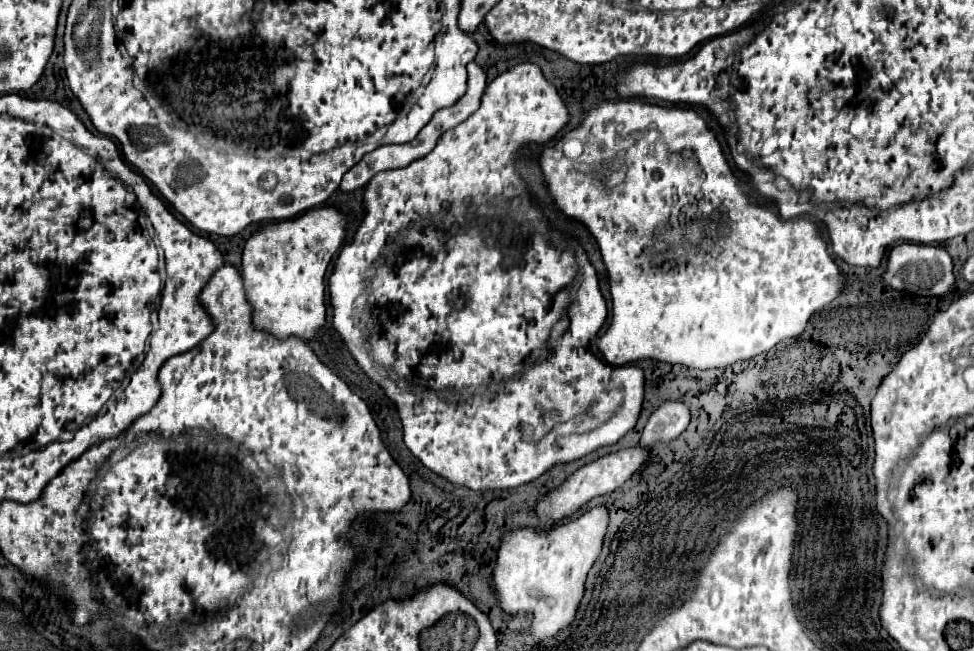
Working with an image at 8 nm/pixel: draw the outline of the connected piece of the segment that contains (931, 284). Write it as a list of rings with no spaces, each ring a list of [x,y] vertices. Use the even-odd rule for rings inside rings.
[[[897,244],[891,248],[887,272],[883,274],[883,282],[893,286],[895,290],[905,290],[911,294],[925,294],[925,296],[943,296],[955,284],[953,274],[953,258],[941,246],[927,246],[927,244]]]

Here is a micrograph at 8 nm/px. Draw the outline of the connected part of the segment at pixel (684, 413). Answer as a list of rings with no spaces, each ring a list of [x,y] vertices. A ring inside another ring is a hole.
[[[665,402],[649,416],[639,444],[649,448],[657,442],[671,442],[689,426],[689,422],[691,412],[683,402]]]

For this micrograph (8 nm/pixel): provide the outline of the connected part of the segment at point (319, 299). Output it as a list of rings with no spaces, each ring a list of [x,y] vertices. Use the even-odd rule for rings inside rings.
[[[315,208],[297,220],[265,226],[247,240],[241,276],[259,330],[269,330],[277,338],[315,338],[325,324],[325,270],[335,252],[343,246],[345,224],[347,216],[339,210]]]

